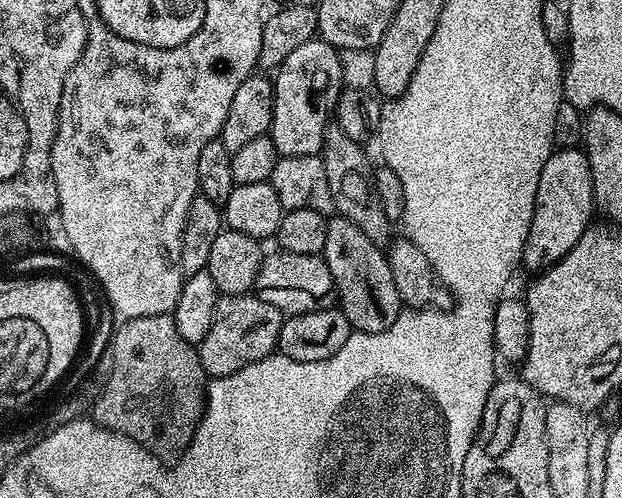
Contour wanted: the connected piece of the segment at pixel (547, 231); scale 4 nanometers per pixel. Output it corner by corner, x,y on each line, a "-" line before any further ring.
555,148
550,158
544,163
540,171
540,183
536,187
534,200
534,214
532,223
528,227
526,242
522,248
523,266
541,271
550,269
591,228
590,216
596,213
593,197
592,171
589,170
589,161
581,148

